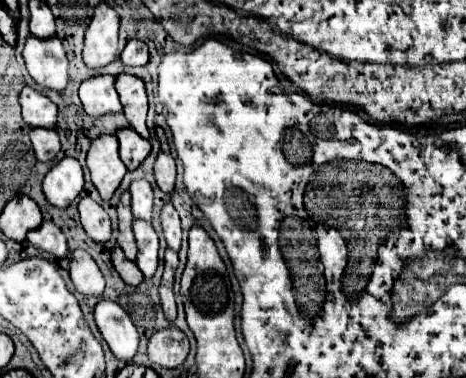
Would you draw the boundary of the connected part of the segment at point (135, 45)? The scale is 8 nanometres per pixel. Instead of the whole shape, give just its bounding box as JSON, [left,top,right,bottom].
[120,39,150,67]

